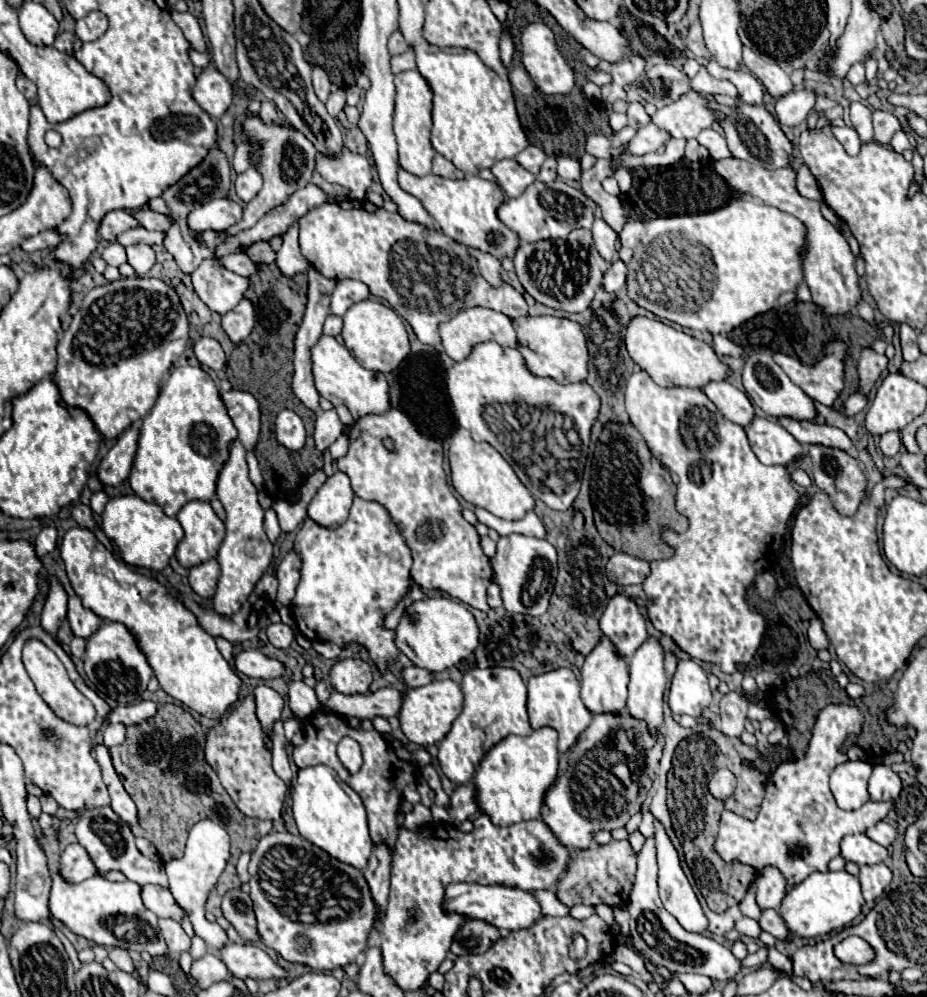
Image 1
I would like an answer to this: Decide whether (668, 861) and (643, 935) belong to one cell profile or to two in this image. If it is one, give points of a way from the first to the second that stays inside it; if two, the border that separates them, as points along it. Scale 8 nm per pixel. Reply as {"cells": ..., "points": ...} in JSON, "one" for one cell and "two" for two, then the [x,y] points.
{"cells":"two","points":[[652,837],[655,841],[656,863],[658,864],[658,893],[663,906],[671,916],[677,919],[677,922],[685,930],[703,933]]}

